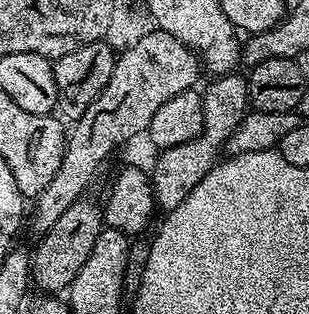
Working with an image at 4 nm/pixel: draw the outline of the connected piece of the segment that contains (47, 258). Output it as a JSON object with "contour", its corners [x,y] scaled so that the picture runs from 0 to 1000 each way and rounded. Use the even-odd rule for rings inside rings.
{"contour":[[[265,627],[165,717],[165,729],[129,752],[120,803],[100,812],[100,889],[110,904],[136,914],[146,933],[207,930],[243,895],[256,857],[269,857],[269,831],[294,818],[294,793],[307,793],[307,768],[333,729],[333,672],[324,656],[285,646]]]}

